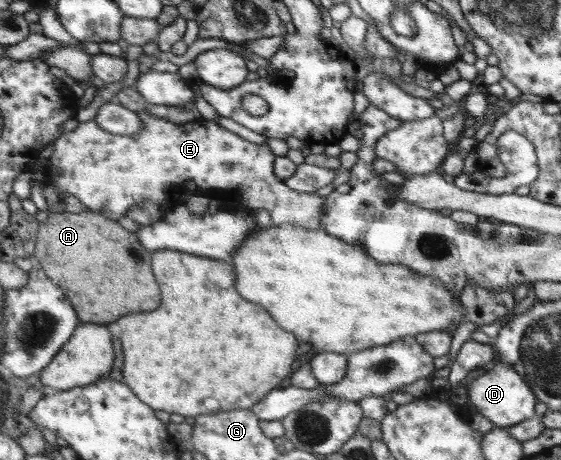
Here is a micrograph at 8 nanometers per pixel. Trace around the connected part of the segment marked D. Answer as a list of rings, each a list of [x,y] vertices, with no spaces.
[[[496,362],[495,367],[486,374],[468,383],[468,397],[475,410],[496,426],[508,428],[530,420],[535,415],[534,406],[538,402],[535,392],[515,367]]]

